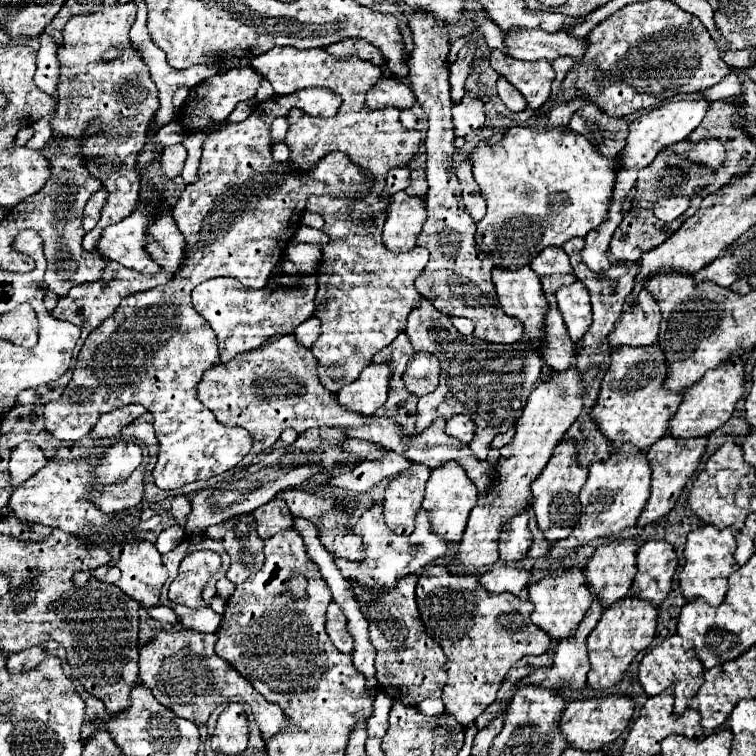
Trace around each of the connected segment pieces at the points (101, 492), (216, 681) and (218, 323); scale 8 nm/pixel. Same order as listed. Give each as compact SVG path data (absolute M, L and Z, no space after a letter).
M145 460L138 468L135 478L128 478L124 483L114 483L110 487L102 487L96 493L90 493L90 499L104 511L122 511L126 507L138 507L144 493L144 472L147 465Z
M194 629L158 631L154 639L140 647L140 681L154 693L154 697L164 707L168 707L178 717L194 721L196 725L204 725L214 709L226 705L232 699L240 699L250 707L250 713L254 715L254 721L264 741L284 731L288 727L288 717L284 715L284 711L276 703L260 697L252 689L252 683L248 679L240 677L240 673L236 673L232 665L218 657L214 653L214 643L216 633L198 633Z
M276 275L272 277L272 289L250 289L230 277L214 277L200 283L192 291L192 305L194 309L204 315L210 327L216 333L218 347L220 347L220 361L228 363L232 357L246 353L250 349L258 349L270 335L274 333L294 333L294 327L308 319L314 313L314 295L316 295L316 281L310 281L308 287L296 287L304 279L302 275Z

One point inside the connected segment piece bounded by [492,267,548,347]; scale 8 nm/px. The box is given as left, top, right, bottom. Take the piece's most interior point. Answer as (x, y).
(520, 294)

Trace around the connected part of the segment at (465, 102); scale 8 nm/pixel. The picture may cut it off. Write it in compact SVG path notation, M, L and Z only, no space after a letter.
M478 97L474 99L462 99L458 105L452 107L452 123L454 123L454 135L464 137L470 131L482 127L486 115L482 109L482 101Z

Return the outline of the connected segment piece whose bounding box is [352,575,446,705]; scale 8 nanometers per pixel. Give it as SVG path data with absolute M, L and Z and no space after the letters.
M408 575L408 577L402 577L392 591L380 591L380 593L366 593L364 589L360 589L360 585L352 583L356 599L360 601L360 609L370 623L370 643L376 647L376 679L388 697L404 705L418 705L426 697L442 697L442 687L446 685L446 673L440 669L446 657L440 645L426 635L426 629L420 621L416 593L414 593L416 581L418 581L416 575Z

